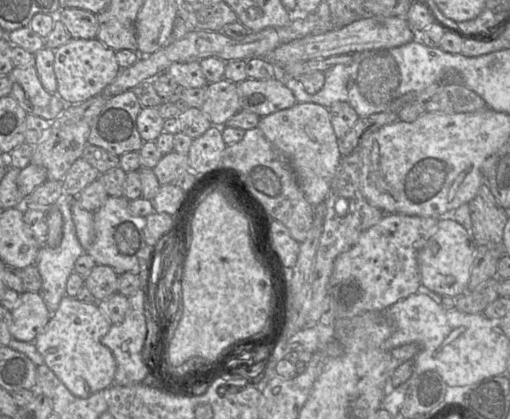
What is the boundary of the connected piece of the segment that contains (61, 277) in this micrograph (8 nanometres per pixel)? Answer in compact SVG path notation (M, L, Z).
M62 196L57 202L63 217L63 235L57 247L44 245L36 257L36 266L42 278L40 294L53 314L66 295L66 283L74 271L76 260L85 252L81 246L72 219L71 206L74 199Z

